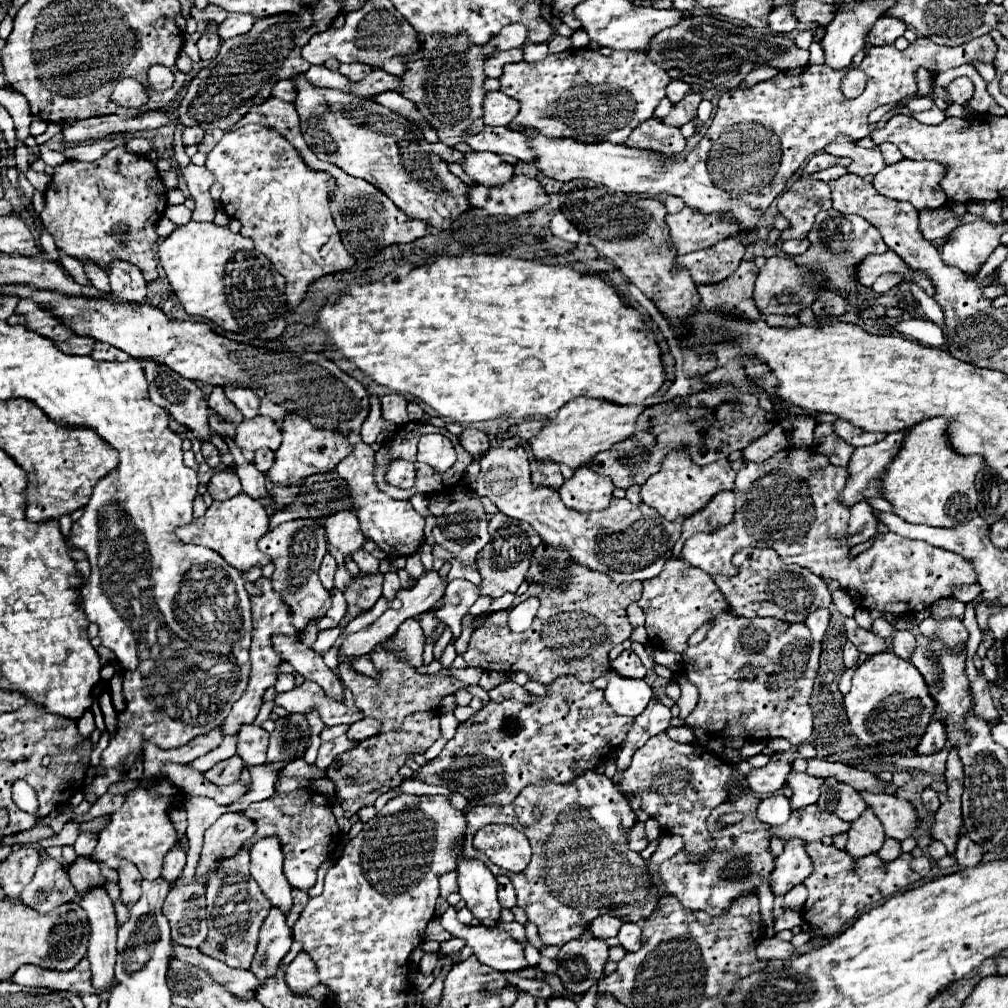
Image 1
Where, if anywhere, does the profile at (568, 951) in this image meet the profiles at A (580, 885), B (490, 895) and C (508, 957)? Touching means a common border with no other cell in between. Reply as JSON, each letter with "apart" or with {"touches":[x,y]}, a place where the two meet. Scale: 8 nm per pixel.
{"A":{"touches":[576,938]},"B":"apart","C":"apart"}

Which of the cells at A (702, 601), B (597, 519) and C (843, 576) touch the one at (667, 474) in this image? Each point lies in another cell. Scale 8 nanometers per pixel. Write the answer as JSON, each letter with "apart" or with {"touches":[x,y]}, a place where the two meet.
{"A":"apart","B":{"touches":[660,514]},"C":{"touches":[735,475]}}

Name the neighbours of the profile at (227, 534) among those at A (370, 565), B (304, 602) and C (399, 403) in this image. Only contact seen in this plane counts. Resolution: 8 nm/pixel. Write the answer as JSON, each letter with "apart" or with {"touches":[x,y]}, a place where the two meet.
{"A":"apart","B":{"touches":[263,551]},"C":"apart"}

